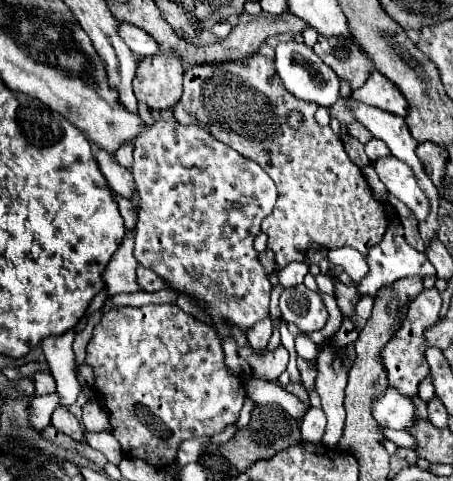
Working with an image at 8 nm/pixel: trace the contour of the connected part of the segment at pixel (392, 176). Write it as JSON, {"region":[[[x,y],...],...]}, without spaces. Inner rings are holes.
{"region":[[[393,155],[377,159],[373,165],[377,175],[383,179],[385,187],[389,189],[389,193],[395,195],[399,201],[403,201],[415,213],[417,221],[425,221],[431,213],[431,205],[429,197],[419,187],[413,169]]]}

